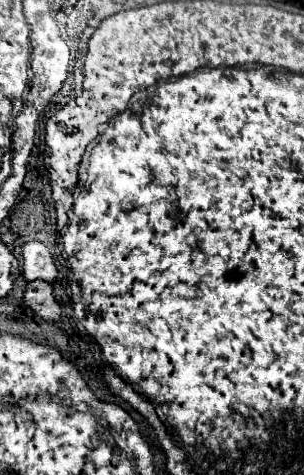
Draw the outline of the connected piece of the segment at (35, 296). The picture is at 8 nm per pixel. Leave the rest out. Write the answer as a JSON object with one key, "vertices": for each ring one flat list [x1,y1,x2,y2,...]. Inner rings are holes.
{"vertices":[[35,280,27,284,25,304,31,306,45,320,57,320,61,316,61,304,55,300,53,284,45,280]]}

